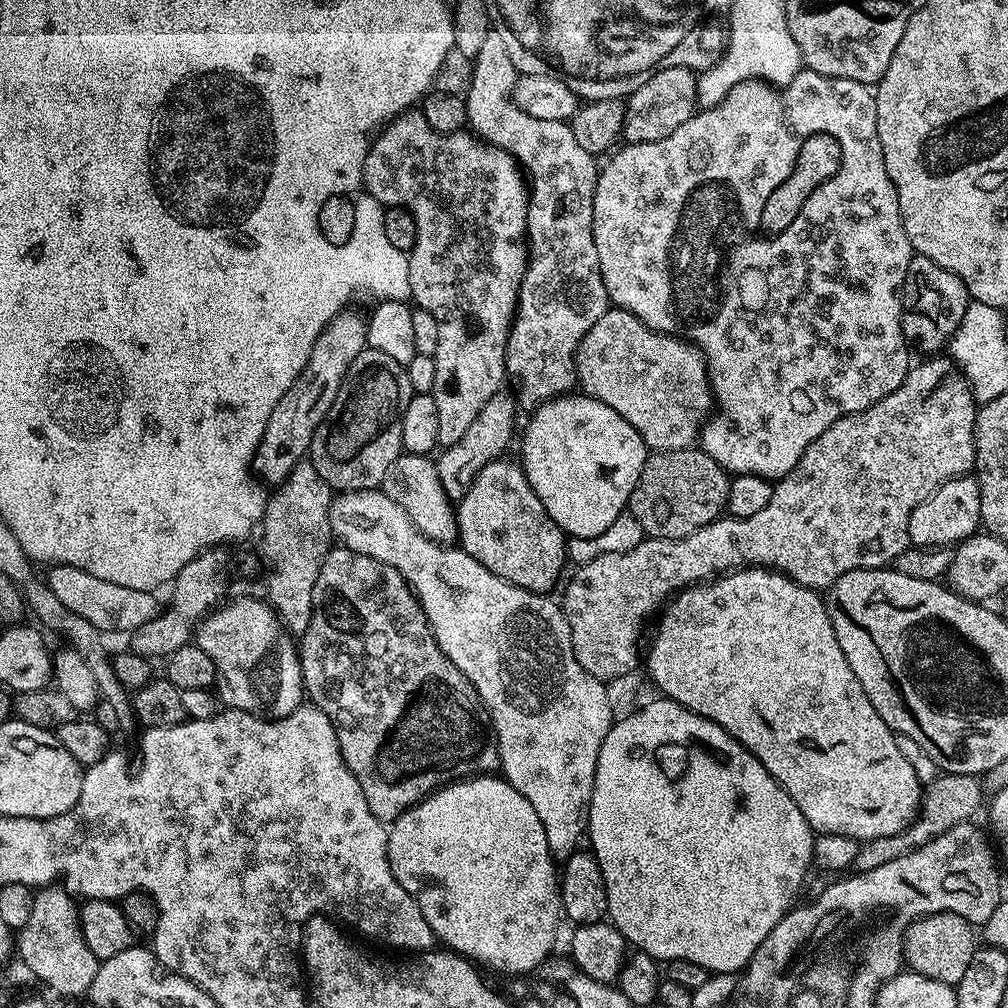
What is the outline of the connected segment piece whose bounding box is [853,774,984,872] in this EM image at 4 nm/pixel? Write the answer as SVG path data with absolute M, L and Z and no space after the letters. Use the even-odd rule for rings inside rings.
M938 774L934 782L923 785L920 794L920 809L908 827L898 834L890 834L882 838L867 841L856 855L853 869L856 872L878 869L895 858L910 854L916 848L926 846L934 838L938 838L959 824L967 824L973 819L972 815L980 808L980 799L984 792L980 789L981 781L974 776L954 776L951 774Z

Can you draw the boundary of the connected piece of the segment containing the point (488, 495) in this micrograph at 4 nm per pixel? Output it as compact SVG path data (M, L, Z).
M508 459L492 460L482 466L470 490L458 501L458 544L474 562L482 562L490 574L498 574L498 578L519 588L548 594L556 583L561 583L560 571L566 565L566 533L546 514L546 506L534 494L523 467Z

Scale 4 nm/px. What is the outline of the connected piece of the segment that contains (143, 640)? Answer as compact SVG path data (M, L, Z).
M220 546L209 548L207 552L200 553L186 566L182 566L170 585L172 605L169 608L167 605L161 615L155 616L131 633L131 651L147 658L166 658L193 639L200 621L225 599L223 572L228 568L228 556L224 551Z

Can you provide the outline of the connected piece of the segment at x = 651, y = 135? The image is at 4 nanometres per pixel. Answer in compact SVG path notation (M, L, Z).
M661 68L649 75L638 90L627 97L624 106L623 139L630 144L642 142L658 142L658 138L666 138L666 134L674 134L682 122L693 116L696 108L697 73L691 68Z

